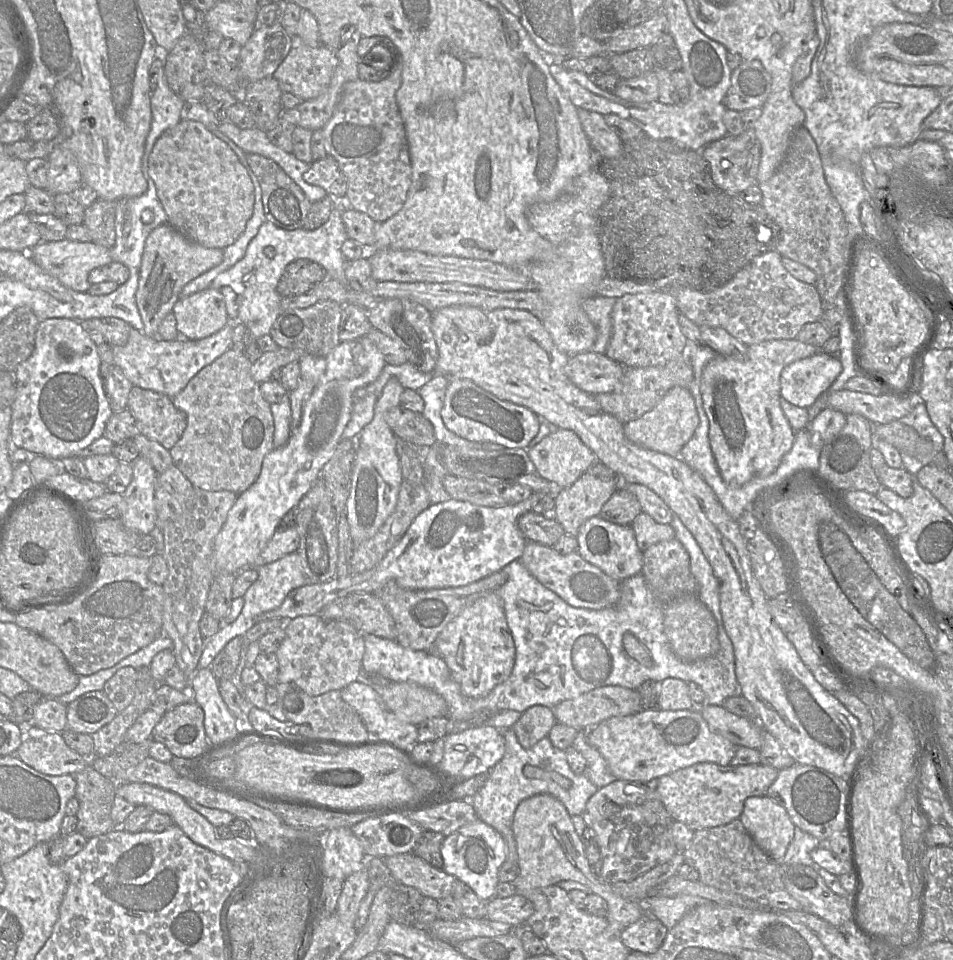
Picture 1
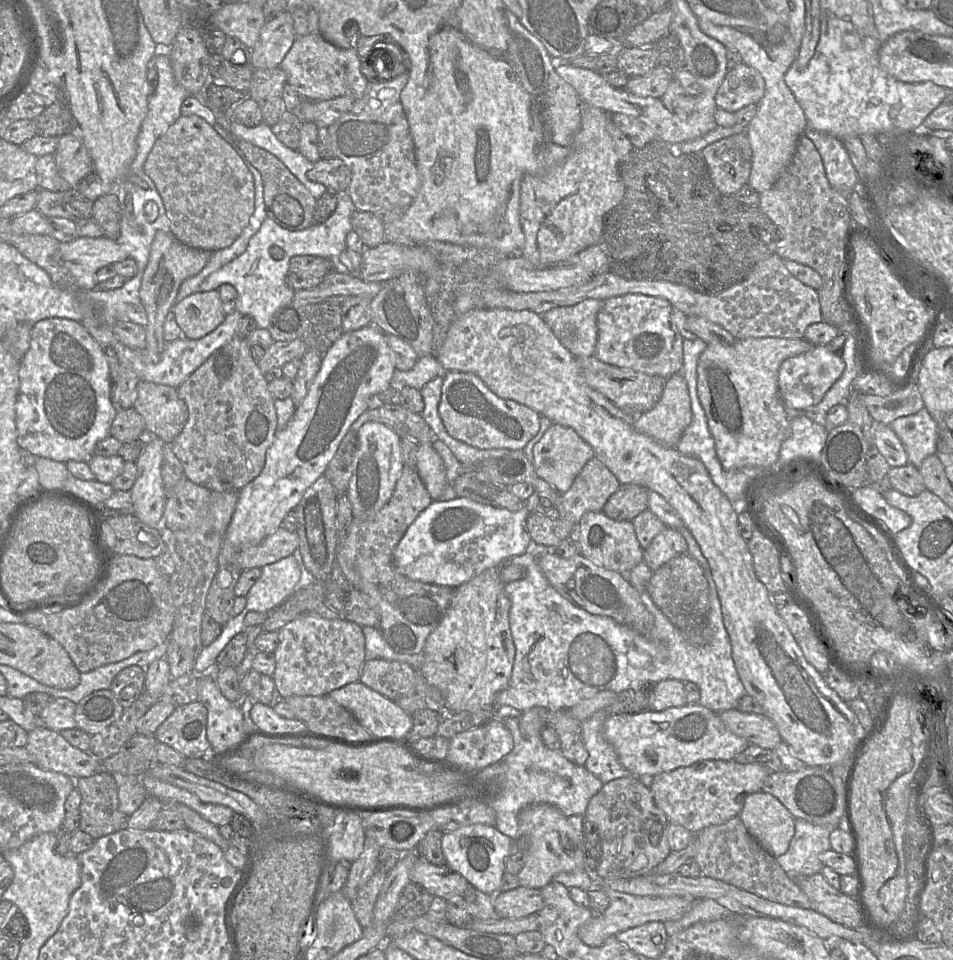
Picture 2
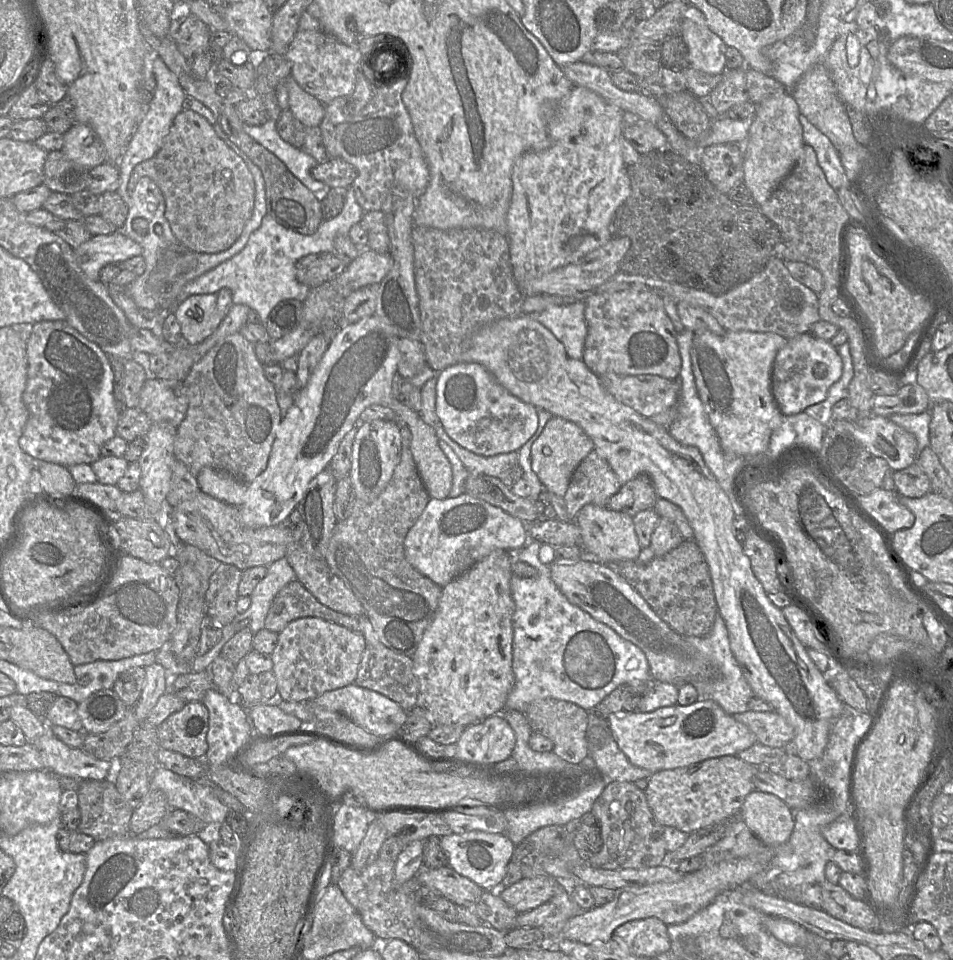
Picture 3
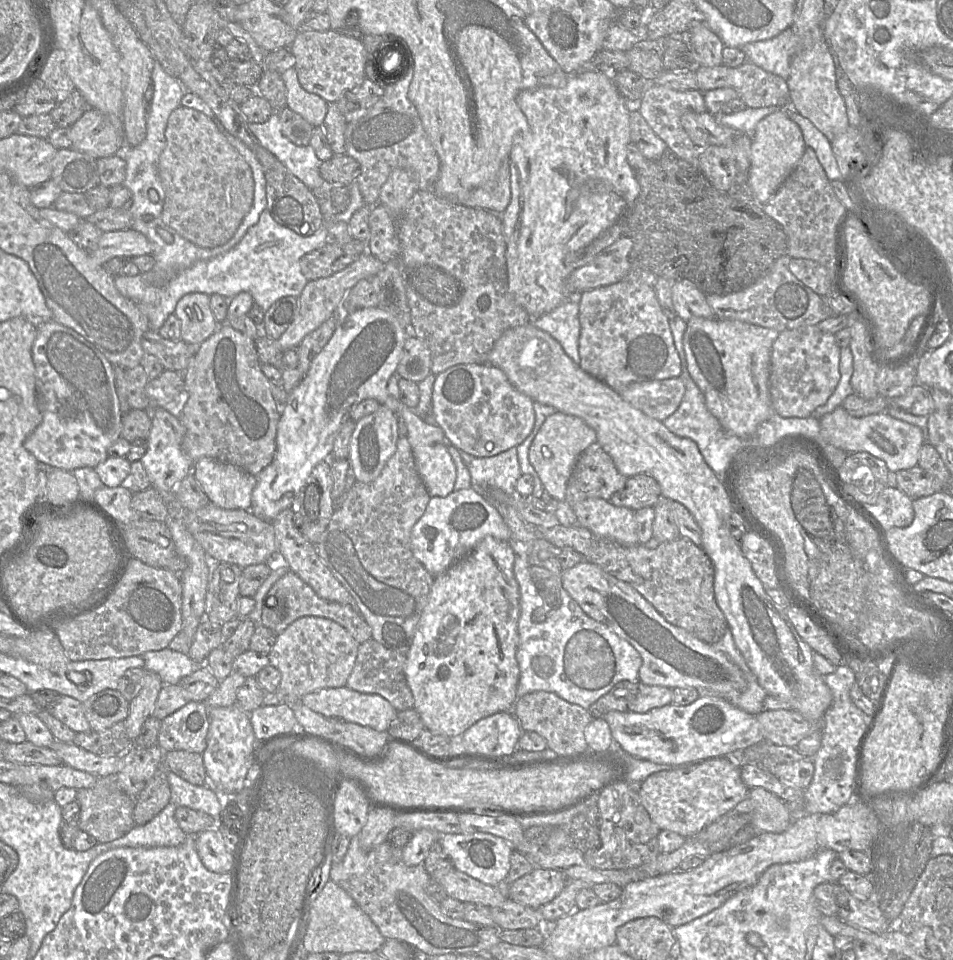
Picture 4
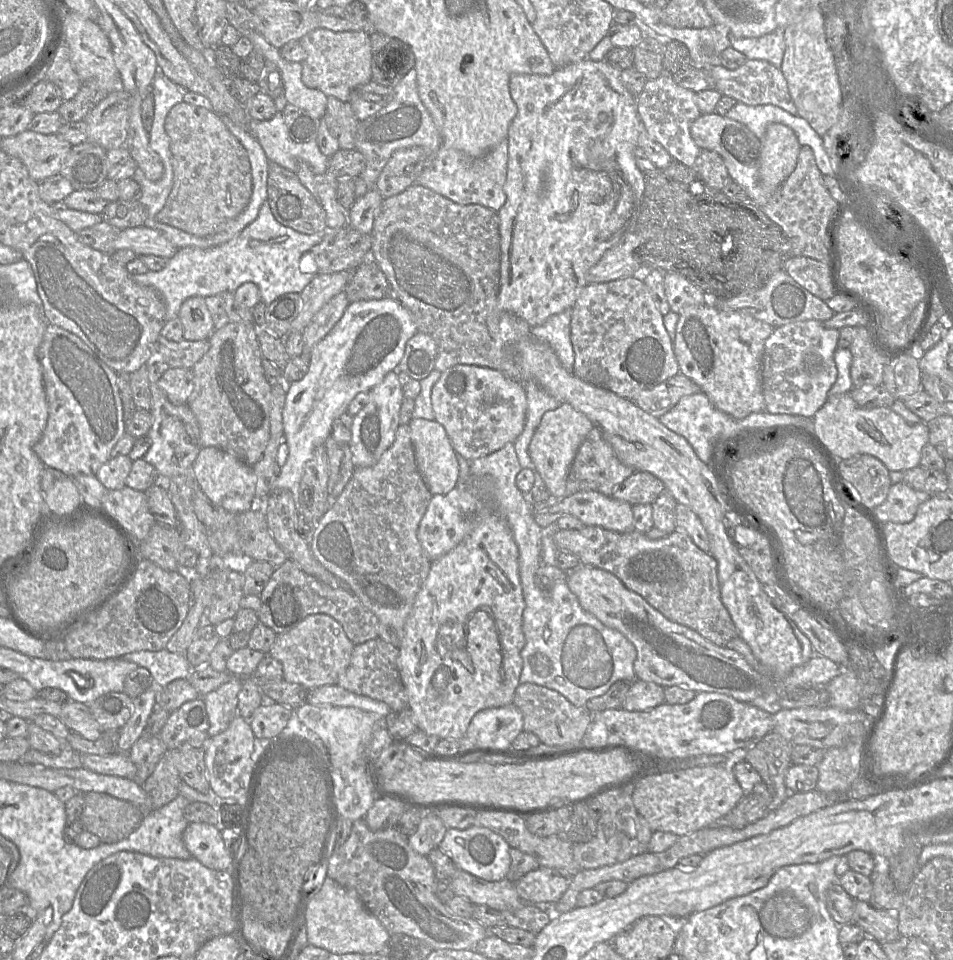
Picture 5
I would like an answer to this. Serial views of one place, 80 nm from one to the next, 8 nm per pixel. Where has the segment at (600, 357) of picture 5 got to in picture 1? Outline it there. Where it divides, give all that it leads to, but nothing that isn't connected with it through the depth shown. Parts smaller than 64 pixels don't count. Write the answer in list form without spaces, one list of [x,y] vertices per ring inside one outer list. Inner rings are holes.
[[[667,290],[617,298],[611,313],[612,334],[605,354],[624,368],[665,365],[684,356],[688,339],[681,331],[679,315],[675,298]]]

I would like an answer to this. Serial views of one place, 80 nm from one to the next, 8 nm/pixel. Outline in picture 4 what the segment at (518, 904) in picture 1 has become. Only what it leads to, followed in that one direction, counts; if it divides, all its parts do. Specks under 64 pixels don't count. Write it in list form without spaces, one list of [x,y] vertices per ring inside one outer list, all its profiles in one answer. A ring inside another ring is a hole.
[[[535,867],[507,888],[508,898],[538,909],[552,901],[567,885],[568,878],[559,871]]]

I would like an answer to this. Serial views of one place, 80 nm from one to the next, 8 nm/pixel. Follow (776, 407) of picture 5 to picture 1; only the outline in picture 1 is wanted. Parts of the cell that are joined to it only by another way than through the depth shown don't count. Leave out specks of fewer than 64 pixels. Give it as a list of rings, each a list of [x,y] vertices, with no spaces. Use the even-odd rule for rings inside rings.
[[[820,350],[782,370],[780,396],[795,406],[809,408],[821,394],[828,393],[842,371],[841,360]]]

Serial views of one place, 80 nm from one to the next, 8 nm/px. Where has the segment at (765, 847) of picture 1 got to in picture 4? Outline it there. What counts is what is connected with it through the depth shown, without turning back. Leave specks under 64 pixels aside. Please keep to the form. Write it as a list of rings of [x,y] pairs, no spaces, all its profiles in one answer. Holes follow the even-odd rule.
[[[764,788],[749,789],[748,797],[753,803],[753,813],[749,825],[756,830],[756,833],[781,833],[795,819],[787,804]]]

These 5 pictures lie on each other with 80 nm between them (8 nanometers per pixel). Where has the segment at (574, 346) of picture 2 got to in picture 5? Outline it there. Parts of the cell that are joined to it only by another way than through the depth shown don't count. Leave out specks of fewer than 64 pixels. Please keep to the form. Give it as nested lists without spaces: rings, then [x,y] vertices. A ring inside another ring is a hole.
[[[572,309],[550,316],[543,324],[530,327],[533,338],[547,342],[557,355],[561,365],[572,373],[575,355],[570,337]]]

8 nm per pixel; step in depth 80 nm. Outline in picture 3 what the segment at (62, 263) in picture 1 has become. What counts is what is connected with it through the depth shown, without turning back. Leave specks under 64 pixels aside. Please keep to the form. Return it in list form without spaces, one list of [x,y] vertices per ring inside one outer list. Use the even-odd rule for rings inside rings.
[[[116,231],[109,235],[92,236],[88,241],[74,249],[78,263],[85,275],[93,280],[100,280],[101,269],[109,263],[122,263],[127,259],[142,254],[142,247]]]

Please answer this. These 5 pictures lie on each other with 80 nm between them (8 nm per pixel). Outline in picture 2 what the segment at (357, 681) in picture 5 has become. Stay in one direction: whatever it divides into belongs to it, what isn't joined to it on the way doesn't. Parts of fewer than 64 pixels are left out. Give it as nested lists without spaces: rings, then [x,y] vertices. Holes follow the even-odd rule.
[[[366,660],[358,682],[397,703],[415,694],[415,669],[404,662]]]

